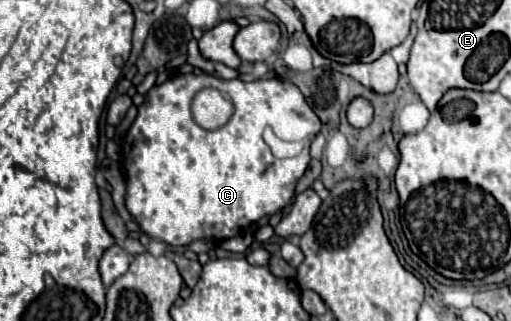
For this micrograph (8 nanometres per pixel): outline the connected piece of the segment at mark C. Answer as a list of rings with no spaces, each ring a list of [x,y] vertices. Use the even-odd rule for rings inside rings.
[[[186,74],[154,86],[148,92],[146,102],[138,108],[138,116],[122,144],[122,164],[128,180],[126,206],[142,232],[168,246],[188,246],[196,240],[234,238],[244,226],[280,212],[294,196],[296,182],[306,172],[310,154],[308,150],[302,150],[296,158],[274,158],[270,146],[262,140],[266,126],[274,126],[274,132],[320,132],[320,120],[306,104],[302,92],[292,82],[280,78],[244,82],[238,78],[220,80],[208,74]],[[202,88],[218,88],[232,98],[234,116],[226,126],[204,130],[194,122],[190,102]]]

